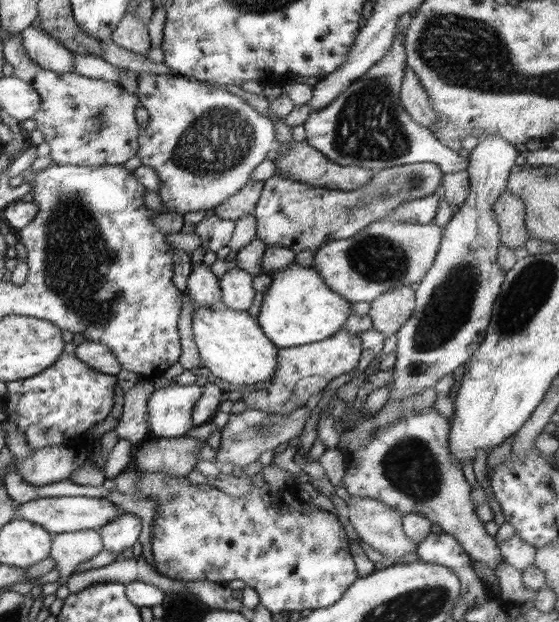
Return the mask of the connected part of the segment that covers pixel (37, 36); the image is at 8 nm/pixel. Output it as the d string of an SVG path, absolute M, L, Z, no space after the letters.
M31 25L21 32L21 44L29 58L42 69L56 73L76 72L73 55L67 46L55 40L40 25Z

